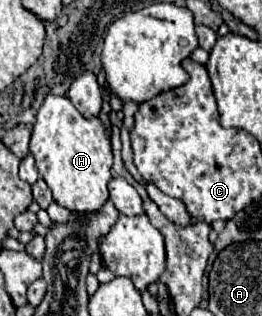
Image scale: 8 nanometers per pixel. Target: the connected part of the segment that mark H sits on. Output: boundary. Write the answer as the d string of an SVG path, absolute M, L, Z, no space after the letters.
M49 94L37 114L37 122L31 132L31 154L35 156L35 164L39 174L47 182L53 192L53 200L81 214L97 212L109 198L107 184L111 180L111 142L105 136L103 124L99 118L83 118L79 110L69 102L67 96Z

